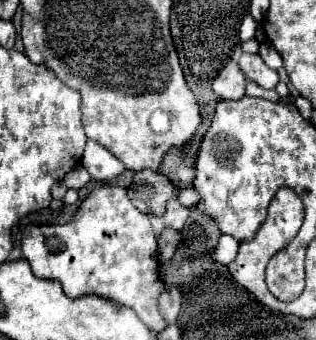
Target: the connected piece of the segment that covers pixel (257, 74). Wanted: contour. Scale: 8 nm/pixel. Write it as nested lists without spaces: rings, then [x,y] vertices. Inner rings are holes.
[[[243,54],[243,56],[239,58],[239,68],[243,70],[243,74],[245,74],[249,80],[257,82],[257,84],[263,86],[263,88],[275,88],[277,82],[279,82],[277,72],[271,70],[271,68],[263,62],[263,58],[261,58],[259,54]]]

